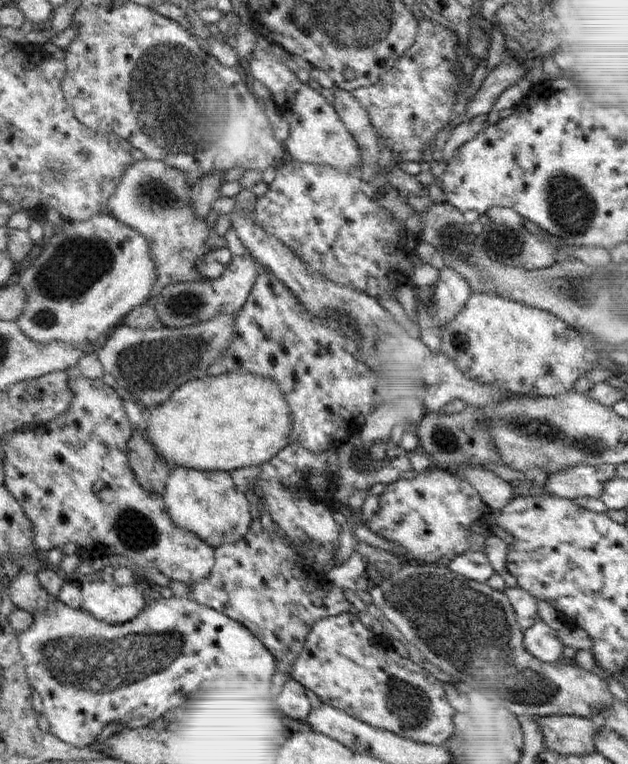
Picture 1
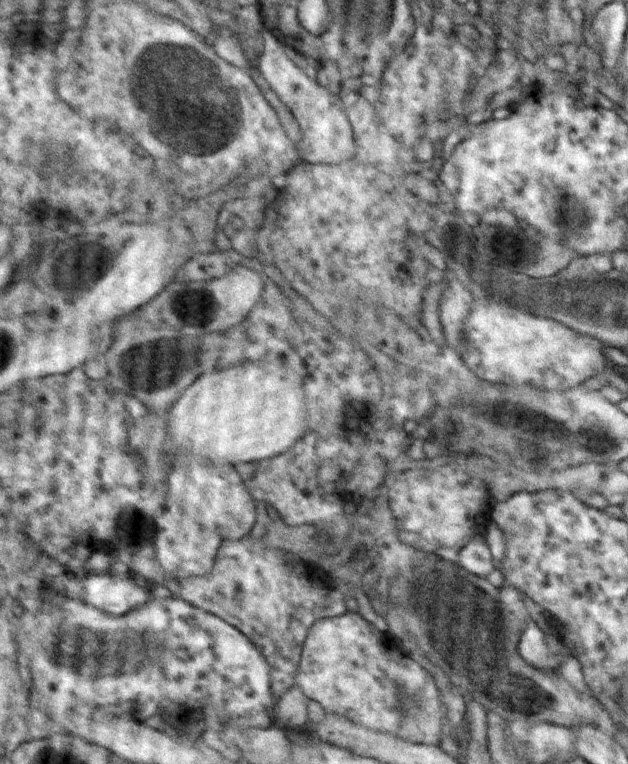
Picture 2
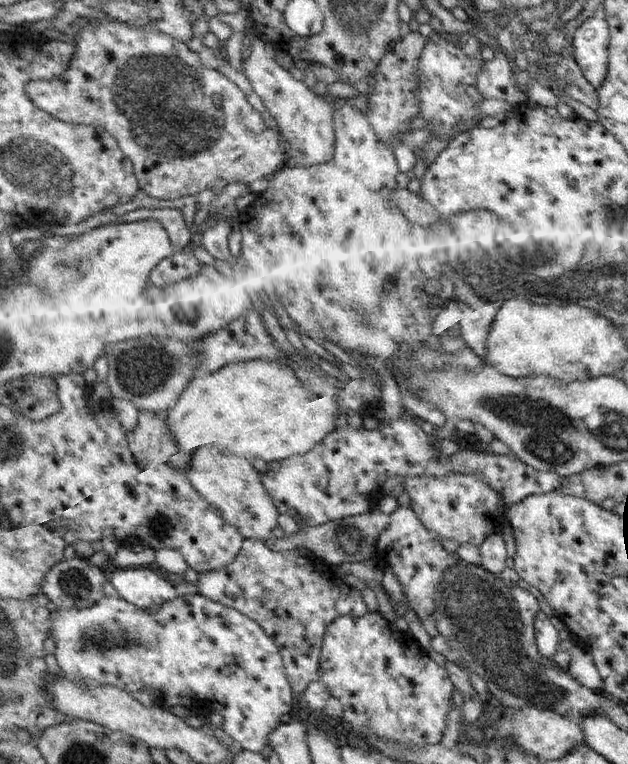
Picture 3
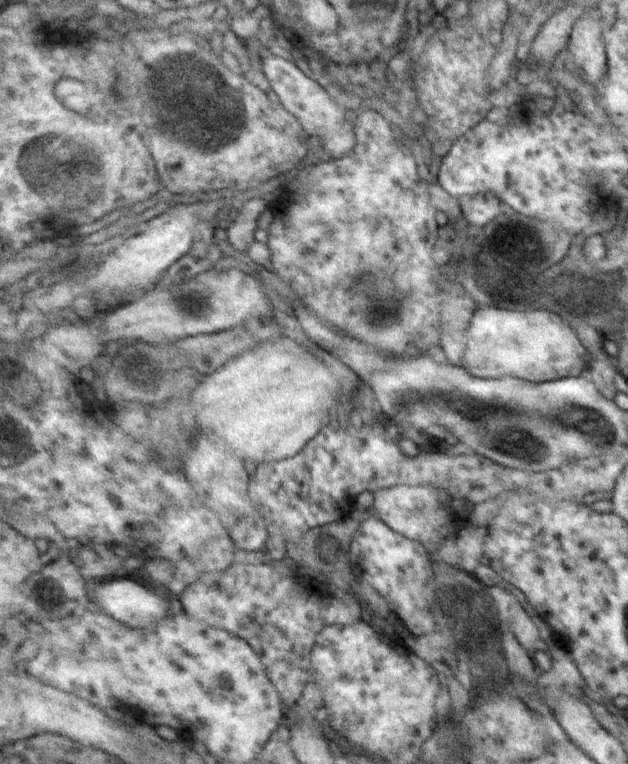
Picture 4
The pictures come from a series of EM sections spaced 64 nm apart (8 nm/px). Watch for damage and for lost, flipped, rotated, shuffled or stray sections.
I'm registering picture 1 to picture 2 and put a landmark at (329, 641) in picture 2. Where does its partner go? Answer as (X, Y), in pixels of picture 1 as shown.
(328, 639)

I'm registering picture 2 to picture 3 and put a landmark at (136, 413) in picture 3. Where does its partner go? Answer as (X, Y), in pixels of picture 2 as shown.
(139, 407)

